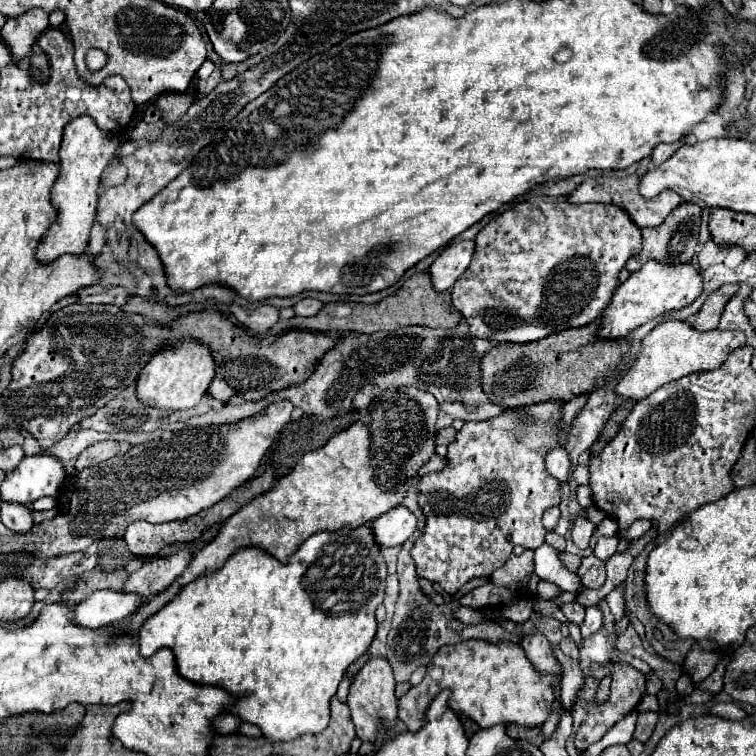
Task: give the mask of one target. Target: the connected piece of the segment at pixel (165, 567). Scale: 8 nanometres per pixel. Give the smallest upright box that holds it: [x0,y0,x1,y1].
[123,551,193,597]

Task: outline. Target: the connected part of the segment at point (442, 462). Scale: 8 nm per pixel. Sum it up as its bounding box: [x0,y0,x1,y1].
[419,455,449,476]

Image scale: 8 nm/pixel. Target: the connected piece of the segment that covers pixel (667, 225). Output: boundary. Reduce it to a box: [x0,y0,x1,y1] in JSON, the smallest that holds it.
[625,203,701,273]

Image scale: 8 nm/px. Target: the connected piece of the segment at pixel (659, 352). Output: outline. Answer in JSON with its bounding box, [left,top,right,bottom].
[615,319,747,401]

